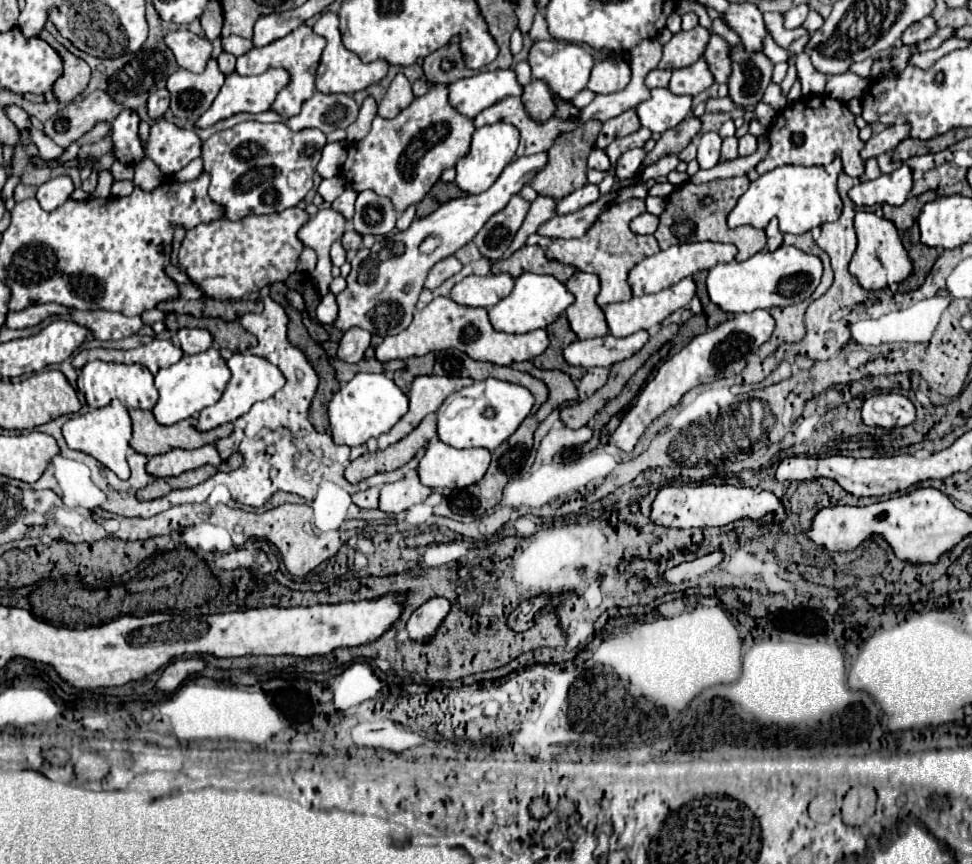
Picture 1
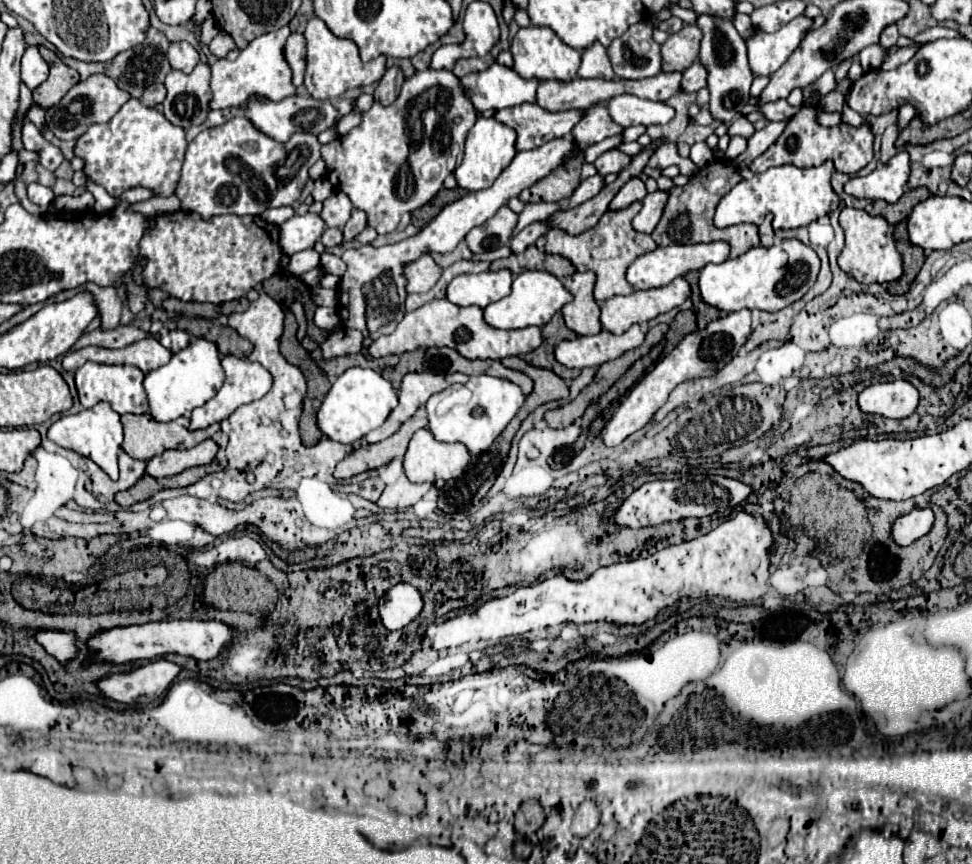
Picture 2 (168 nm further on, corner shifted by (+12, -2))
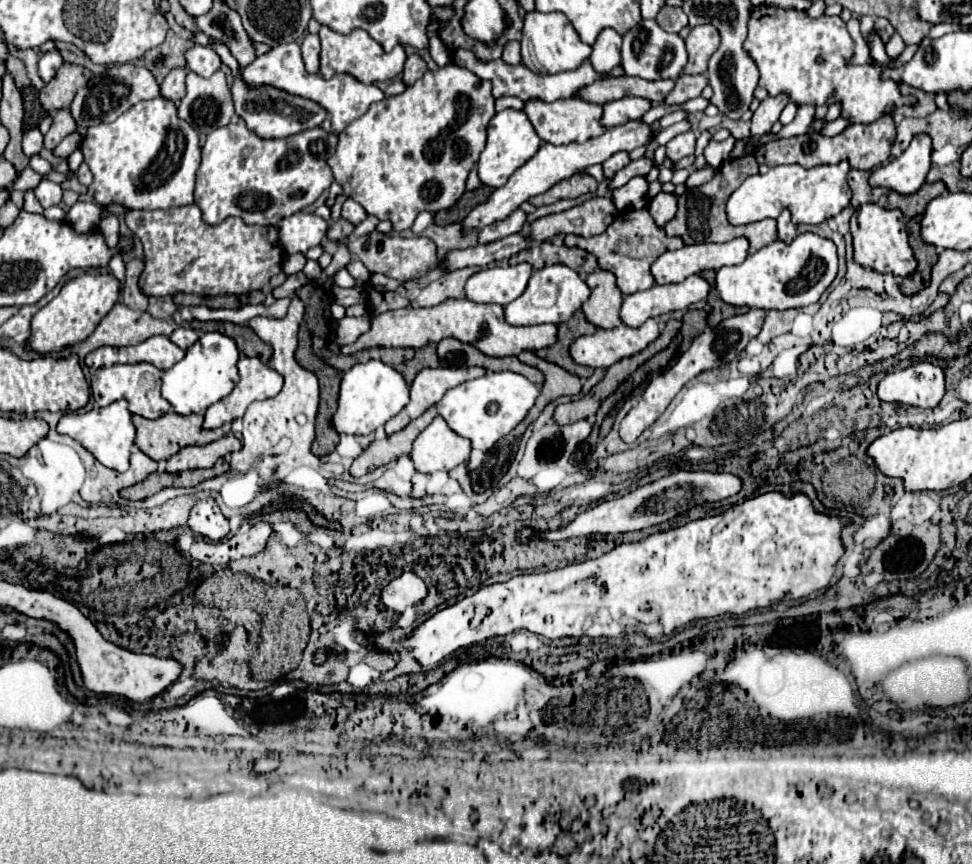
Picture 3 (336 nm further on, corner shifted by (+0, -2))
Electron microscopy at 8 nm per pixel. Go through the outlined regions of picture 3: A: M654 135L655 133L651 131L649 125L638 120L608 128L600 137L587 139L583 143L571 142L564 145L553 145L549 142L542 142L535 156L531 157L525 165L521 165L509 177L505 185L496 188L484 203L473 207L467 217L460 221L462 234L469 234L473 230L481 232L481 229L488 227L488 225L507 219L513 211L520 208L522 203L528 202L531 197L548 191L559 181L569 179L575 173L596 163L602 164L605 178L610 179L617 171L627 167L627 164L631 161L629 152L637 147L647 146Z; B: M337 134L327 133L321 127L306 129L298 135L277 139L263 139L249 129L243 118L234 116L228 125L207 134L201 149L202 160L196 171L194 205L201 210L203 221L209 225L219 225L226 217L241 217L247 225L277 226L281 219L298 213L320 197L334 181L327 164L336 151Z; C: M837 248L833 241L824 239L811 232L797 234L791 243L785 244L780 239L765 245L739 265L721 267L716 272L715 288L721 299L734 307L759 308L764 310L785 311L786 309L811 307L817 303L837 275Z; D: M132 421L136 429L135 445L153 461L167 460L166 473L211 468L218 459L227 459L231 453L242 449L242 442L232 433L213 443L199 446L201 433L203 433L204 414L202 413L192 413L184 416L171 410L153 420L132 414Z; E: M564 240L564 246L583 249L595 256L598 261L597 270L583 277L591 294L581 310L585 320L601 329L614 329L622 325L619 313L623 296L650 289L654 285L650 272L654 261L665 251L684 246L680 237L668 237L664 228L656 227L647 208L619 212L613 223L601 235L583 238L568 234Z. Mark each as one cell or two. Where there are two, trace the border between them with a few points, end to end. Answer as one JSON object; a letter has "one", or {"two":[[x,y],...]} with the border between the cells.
{"A":{"two":[[628,152],[619,150],[601,163]]},"B":"one","C":"one","D":{"two":[[198,446],[196,444],[183,446],[165,459]]},"E":{"two":[[598,268],[608,270],[615,277],[615,284],[624,295]]}}

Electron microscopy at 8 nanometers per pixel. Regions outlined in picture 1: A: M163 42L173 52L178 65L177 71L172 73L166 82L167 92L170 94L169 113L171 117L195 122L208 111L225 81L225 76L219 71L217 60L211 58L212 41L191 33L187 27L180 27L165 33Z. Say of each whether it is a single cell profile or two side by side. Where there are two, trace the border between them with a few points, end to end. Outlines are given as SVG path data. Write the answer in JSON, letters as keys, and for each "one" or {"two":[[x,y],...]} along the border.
{"A":{"two":[[210,57],[204,69],[200,72],[178,68]]}}

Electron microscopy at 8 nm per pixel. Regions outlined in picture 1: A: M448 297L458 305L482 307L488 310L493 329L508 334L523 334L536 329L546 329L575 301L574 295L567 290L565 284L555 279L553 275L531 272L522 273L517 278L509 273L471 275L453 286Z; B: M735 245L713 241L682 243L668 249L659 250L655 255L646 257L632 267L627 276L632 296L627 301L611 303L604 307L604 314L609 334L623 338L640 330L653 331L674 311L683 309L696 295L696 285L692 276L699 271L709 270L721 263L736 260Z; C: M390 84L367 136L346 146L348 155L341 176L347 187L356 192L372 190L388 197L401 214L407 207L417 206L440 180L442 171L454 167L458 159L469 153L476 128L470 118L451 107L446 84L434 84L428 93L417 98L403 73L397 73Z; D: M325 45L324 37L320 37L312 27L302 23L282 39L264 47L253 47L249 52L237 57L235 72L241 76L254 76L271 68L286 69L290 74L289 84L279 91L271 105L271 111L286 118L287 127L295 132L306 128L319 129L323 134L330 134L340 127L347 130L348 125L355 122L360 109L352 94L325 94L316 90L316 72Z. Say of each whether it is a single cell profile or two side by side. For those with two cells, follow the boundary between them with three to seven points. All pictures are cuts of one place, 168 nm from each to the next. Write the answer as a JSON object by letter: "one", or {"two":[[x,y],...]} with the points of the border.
{"A":{"two":[[514,278],[510,293],[487,309]]},"B":{"two":[[691,277],[681,278],[672,285],[657,292],[632,296]]},"C":{"two":[[415,97],[404,109],[391,118],[378,115]]},"D":{"two":[[315,89],[313,94],[299,107],[299,111],[286,118]]}}

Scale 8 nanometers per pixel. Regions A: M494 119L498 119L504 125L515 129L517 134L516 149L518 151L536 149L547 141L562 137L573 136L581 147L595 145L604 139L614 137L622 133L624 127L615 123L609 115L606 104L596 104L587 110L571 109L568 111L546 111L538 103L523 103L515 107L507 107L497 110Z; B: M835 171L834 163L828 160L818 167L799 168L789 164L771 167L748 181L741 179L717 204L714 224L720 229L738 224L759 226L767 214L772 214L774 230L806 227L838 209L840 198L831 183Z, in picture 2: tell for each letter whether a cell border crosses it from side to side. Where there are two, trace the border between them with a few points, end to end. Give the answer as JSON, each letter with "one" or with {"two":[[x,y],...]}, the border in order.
{"A":{"two":[[584,110],[581,118],[570,131],[570,135]]},"B":"one"}

